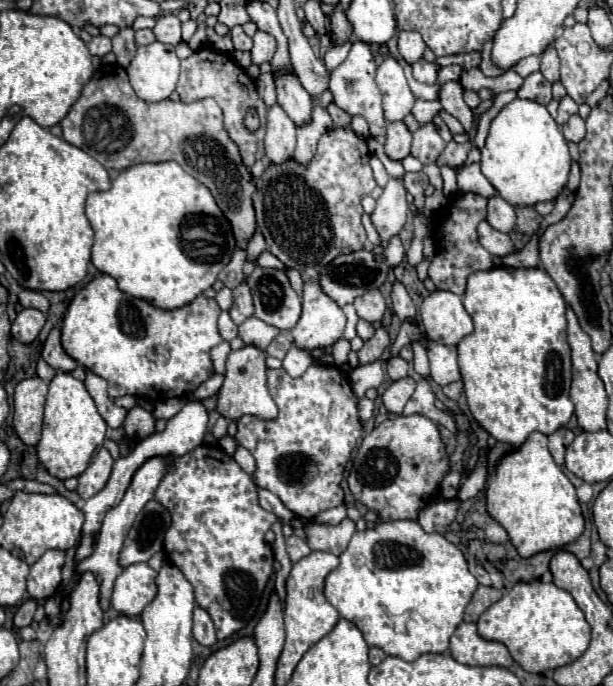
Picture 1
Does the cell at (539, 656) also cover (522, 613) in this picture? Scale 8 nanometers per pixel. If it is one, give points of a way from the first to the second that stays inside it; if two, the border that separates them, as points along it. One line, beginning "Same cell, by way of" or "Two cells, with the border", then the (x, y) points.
Same cell, by way of (541, 655), (532, 640)

